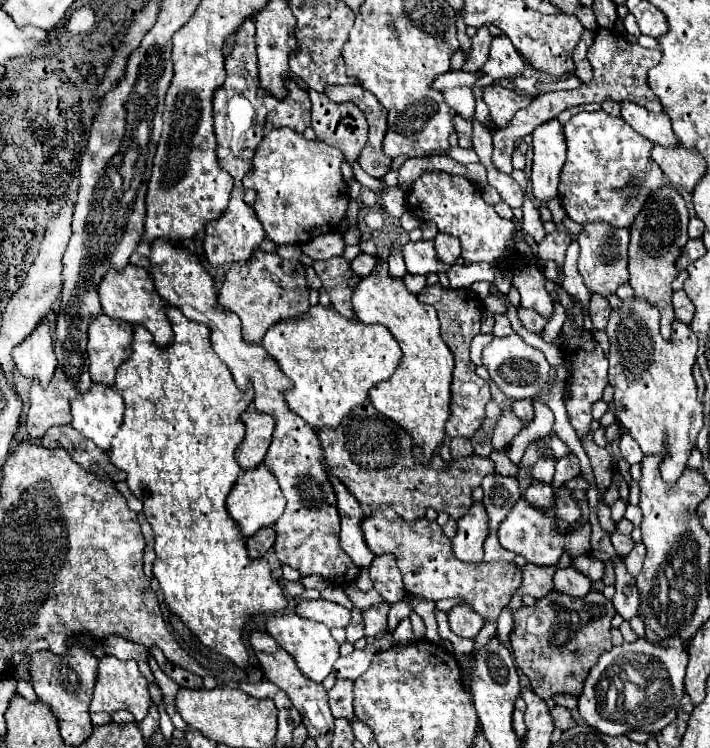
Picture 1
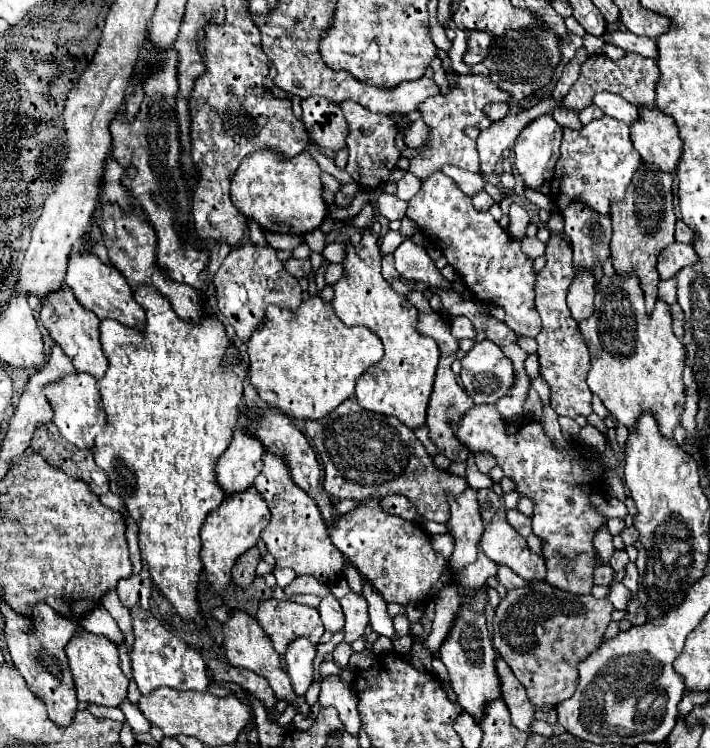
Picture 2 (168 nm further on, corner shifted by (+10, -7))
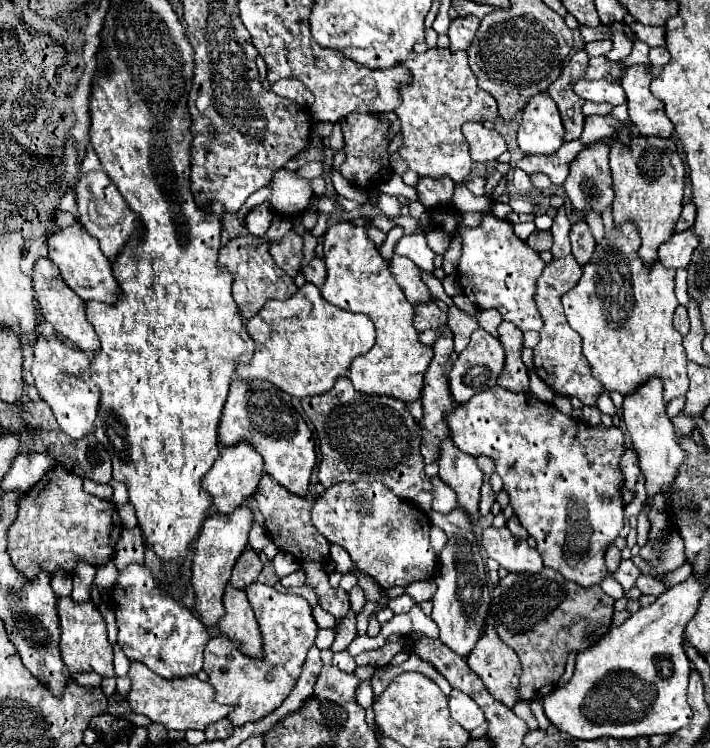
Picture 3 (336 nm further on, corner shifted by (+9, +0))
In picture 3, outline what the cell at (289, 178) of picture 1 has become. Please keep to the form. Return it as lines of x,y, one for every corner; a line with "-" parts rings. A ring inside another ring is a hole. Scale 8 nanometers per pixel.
278,168
272,174
270,190
272,190
272,196
268,200
270,208
278,216
290,218
290,220
306,212
314,198
310,180
302,178
298,172
288,170
288,168

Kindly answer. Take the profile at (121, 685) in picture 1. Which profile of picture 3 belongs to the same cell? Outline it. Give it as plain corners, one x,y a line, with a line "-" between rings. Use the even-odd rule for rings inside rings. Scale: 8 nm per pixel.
60,598
58,614
60,614
60,626
62,626
60,652
68,670
70,672
96,672
102,678
116,678
112,644
108,642
108,636
106,636
106,622
96,610
96,606
92,602
78,604
72,598

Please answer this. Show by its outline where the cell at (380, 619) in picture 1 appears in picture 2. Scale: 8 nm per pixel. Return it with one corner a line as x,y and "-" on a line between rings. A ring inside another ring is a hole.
347,593
341,599
341,607
345,613
345,641
353,643
355,639
359,639
365,631
365,625
369,623
369,615
367,615
367,601
363,595
359,593

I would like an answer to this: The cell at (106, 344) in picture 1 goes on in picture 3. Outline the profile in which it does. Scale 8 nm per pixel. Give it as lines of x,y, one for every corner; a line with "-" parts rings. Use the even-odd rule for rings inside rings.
40,258
34,266
34,274
32,274
32,280
34,280
34,292
38,296
38,302
40,302
40,312
44,316
46,322
52,322
56,332
68,340
72,340
82,352
86,354
96,354
98,348
100,348
100,342
98,342
98,336
92,328
92,324
86,320
86,306
84,306
84,300
80,300
76,296
76,292
72,288
68,288
68,284
62,280
58,268
48,260
48,258

